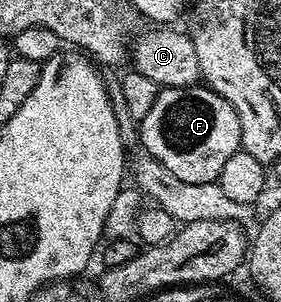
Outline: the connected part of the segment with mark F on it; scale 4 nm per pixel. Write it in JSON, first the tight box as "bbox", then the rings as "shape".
{"bbox":[139,85,241,183],"shape":[[[206,85],[162,88],[153,109],[139,123],[142,150],[181,181],[214,183],[233,153],[241,150],[241,121],[237,109]]]}

